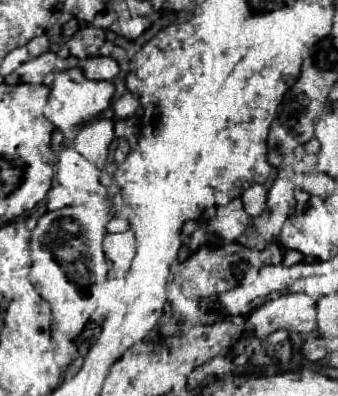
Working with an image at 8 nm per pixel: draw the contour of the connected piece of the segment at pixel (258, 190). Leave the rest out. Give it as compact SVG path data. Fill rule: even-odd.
M254 183L242 193L242 199L246 203L246 213L250 217L258 217L266 207L267 190L264 185Z

